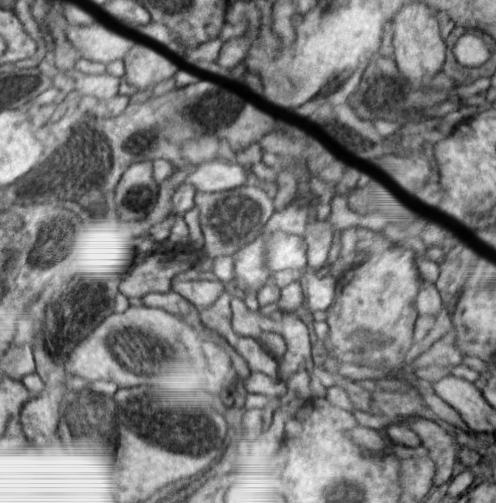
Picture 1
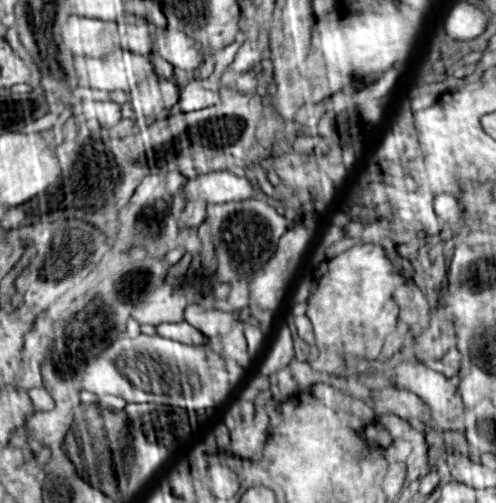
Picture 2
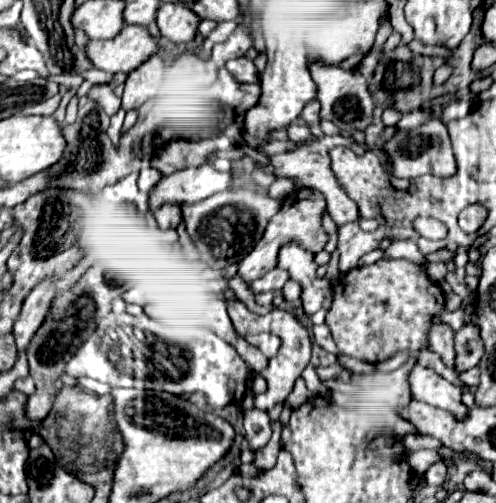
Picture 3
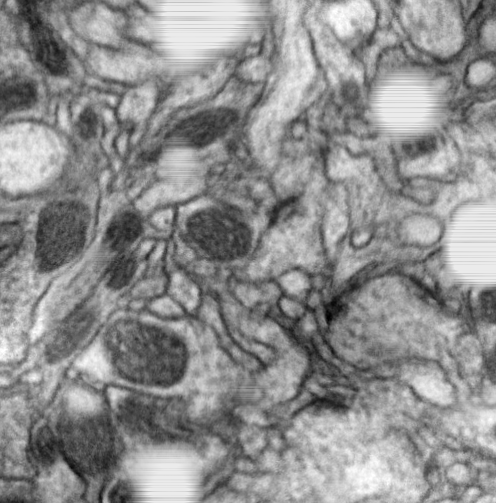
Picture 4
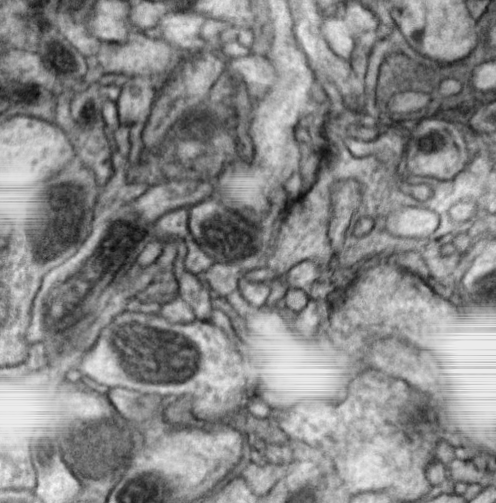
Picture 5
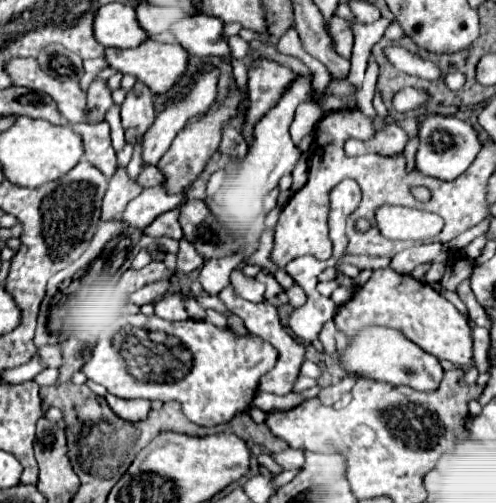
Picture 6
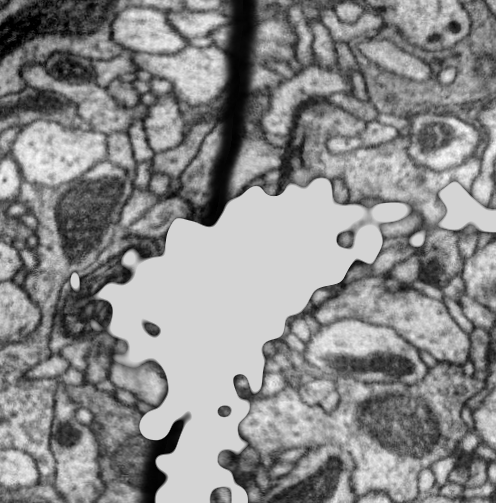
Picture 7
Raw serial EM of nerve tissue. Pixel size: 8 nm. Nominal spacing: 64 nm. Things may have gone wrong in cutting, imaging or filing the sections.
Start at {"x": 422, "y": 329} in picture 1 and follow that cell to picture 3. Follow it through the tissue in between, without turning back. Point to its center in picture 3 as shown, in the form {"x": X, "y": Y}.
{"x": 340, "y": 465}

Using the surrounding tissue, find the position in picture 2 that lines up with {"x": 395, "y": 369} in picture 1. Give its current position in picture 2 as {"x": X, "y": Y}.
{"x": 377, "y": 364}

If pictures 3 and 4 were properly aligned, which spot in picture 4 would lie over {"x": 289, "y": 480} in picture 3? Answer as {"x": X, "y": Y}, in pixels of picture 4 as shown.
{"x": 295, "y": 477}

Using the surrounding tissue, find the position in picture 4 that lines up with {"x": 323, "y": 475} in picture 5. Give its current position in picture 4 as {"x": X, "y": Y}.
{"x": 330, "y": 480}

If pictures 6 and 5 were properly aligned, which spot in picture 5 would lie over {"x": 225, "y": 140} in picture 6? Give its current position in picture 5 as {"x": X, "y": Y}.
{"x": 228, "y": 140}

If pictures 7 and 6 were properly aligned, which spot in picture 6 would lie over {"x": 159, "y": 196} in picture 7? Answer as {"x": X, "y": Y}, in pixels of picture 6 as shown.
{"x": 133, "y": 192}

